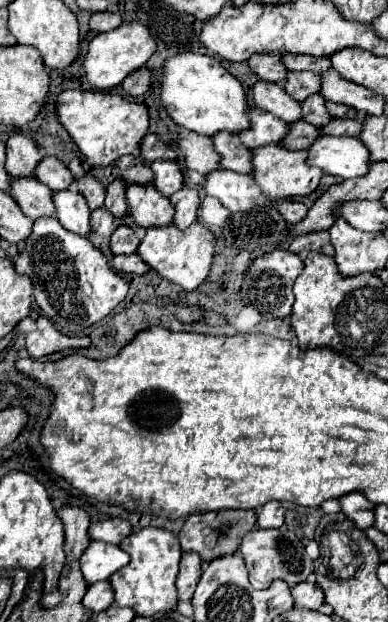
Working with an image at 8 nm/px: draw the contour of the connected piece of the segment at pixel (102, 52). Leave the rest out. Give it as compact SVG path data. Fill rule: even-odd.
M123 22L119 28L97 34L89 42L89 50L83 58L83 70L85 70L87 82L97 90L107 90L107 88L119 86L123 82L123 78L127 74L131 74L133 70L141 68L153 52L155 52L155 40L151 38L149 30L145 26L141 26L139 22L129 22L129 24Z

